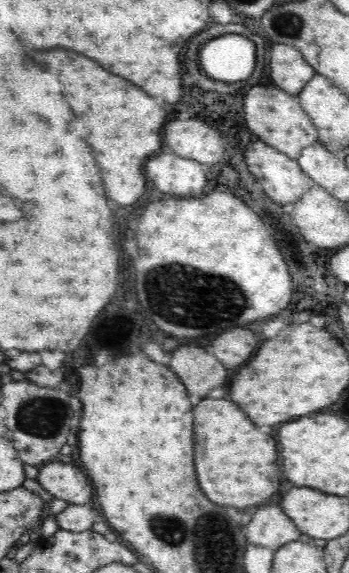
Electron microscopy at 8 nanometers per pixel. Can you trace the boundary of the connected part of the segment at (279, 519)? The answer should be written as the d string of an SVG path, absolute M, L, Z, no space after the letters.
M274 501L274 503L276 505L266 505L254 511L252 521L244 529L248 544L278 550L287 542L300 539L301 532L298 527L283 512L277 502Z

